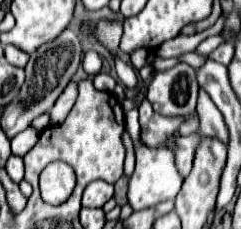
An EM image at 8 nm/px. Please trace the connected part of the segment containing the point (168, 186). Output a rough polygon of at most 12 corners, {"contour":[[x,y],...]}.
{"contour":[[135,109],[125,113],[135,171],[131,209],[175,199],[183,179],[169,149],[141,143]]}

